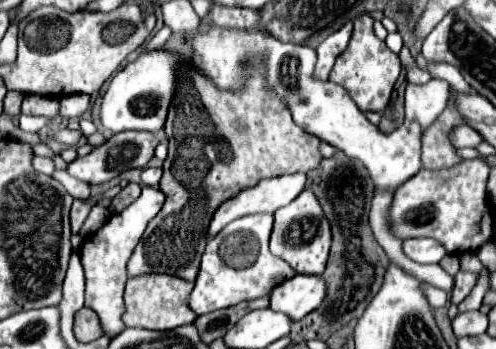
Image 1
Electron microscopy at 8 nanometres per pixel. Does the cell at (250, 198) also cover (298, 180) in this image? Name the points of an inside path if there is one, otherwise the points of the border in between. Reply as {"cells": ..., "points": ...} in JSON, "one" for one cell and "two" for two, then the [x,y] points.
{"cells":"one","points":[[274,188]]}

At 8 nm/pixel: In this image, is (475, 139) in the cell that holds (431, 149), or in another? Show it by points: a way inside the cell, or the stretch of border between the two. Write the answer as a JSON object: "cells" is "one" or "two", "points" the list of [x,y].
{"cells":"two","points":[[456,149],[455,146],[450,142],[449,133],[452,131],[452,128],[455,128],[458,124],[464,123]]}

